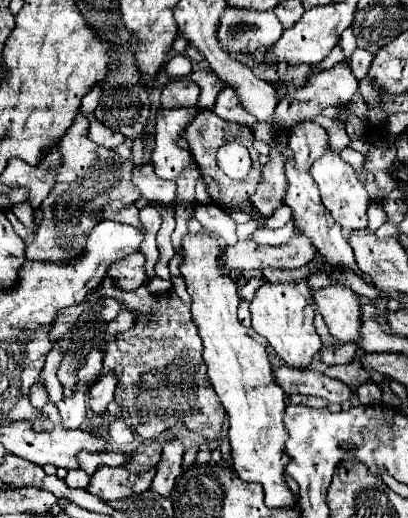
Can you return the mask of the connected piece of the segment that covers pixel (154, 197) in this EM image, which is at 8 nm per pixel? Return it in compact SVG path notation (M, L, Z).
M151 163L133 169L133 185L141 191L147 203L175 205L177 185L173 181L163 181L161 177L157 177Z

